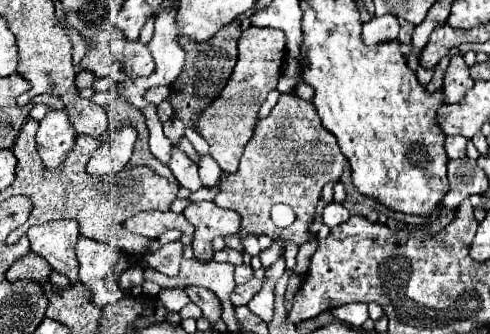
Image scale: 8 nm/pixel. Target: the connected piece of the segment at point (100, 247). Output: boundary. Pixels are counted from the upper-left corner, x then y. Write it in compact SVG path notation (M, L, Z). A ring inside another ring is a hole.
M80 236L76 244L76 258L80 262L80 282L92 290L96 306L104 308L122 298L122 290L112 282L110 274L120 258L120 252L110 244Z

